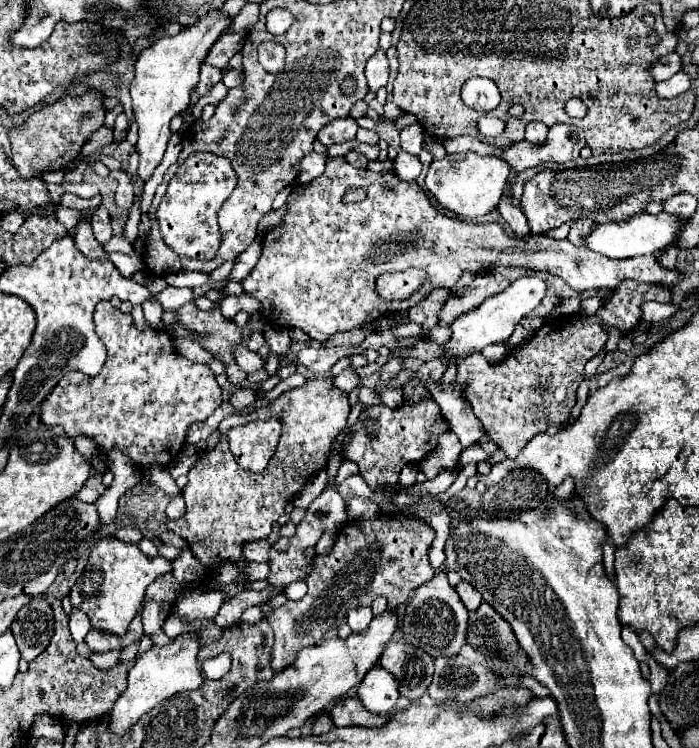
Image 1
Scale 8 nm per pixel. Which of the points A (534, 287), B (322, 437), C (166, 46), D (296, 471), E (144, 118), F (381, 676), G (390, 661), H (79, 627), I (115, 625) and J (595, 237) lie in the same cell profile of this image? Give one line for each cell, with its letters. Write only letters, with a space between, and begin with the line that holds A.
A
B D
C E
F
G
H
I
J

